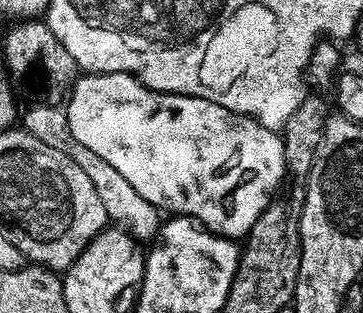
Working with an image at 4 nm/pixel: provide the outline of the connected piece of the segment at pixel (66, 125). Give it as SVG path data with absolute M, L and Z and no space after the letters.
M37 100L32 104L34 106L27 107L20 115L20 125L31 136L35 136L35 140L43 140L43 144L47 144L50 148L59 148L59 152L63 152L68 158L75 160L75 164L79 164L79 168L83 168L83 172L87 172L91 184L95 184L95 192L99 192L99 200L103 200L103 208L107 208L110 223L126 230L129 235L137 239L138 243L152 243L156 239L163 221L157 207L151 205L147 200L143 200L143 196L139 196L139 192L135 192L135 188L131 188L131 184L127 184L127 180L123 180L122 174L115 168L111 168L111 164L107 164L107 160L103 160L103 156L91 152L91 148L87 148L83 144L79 144L79 140L75 140L73 123L67 120L64 105L44 100Z

